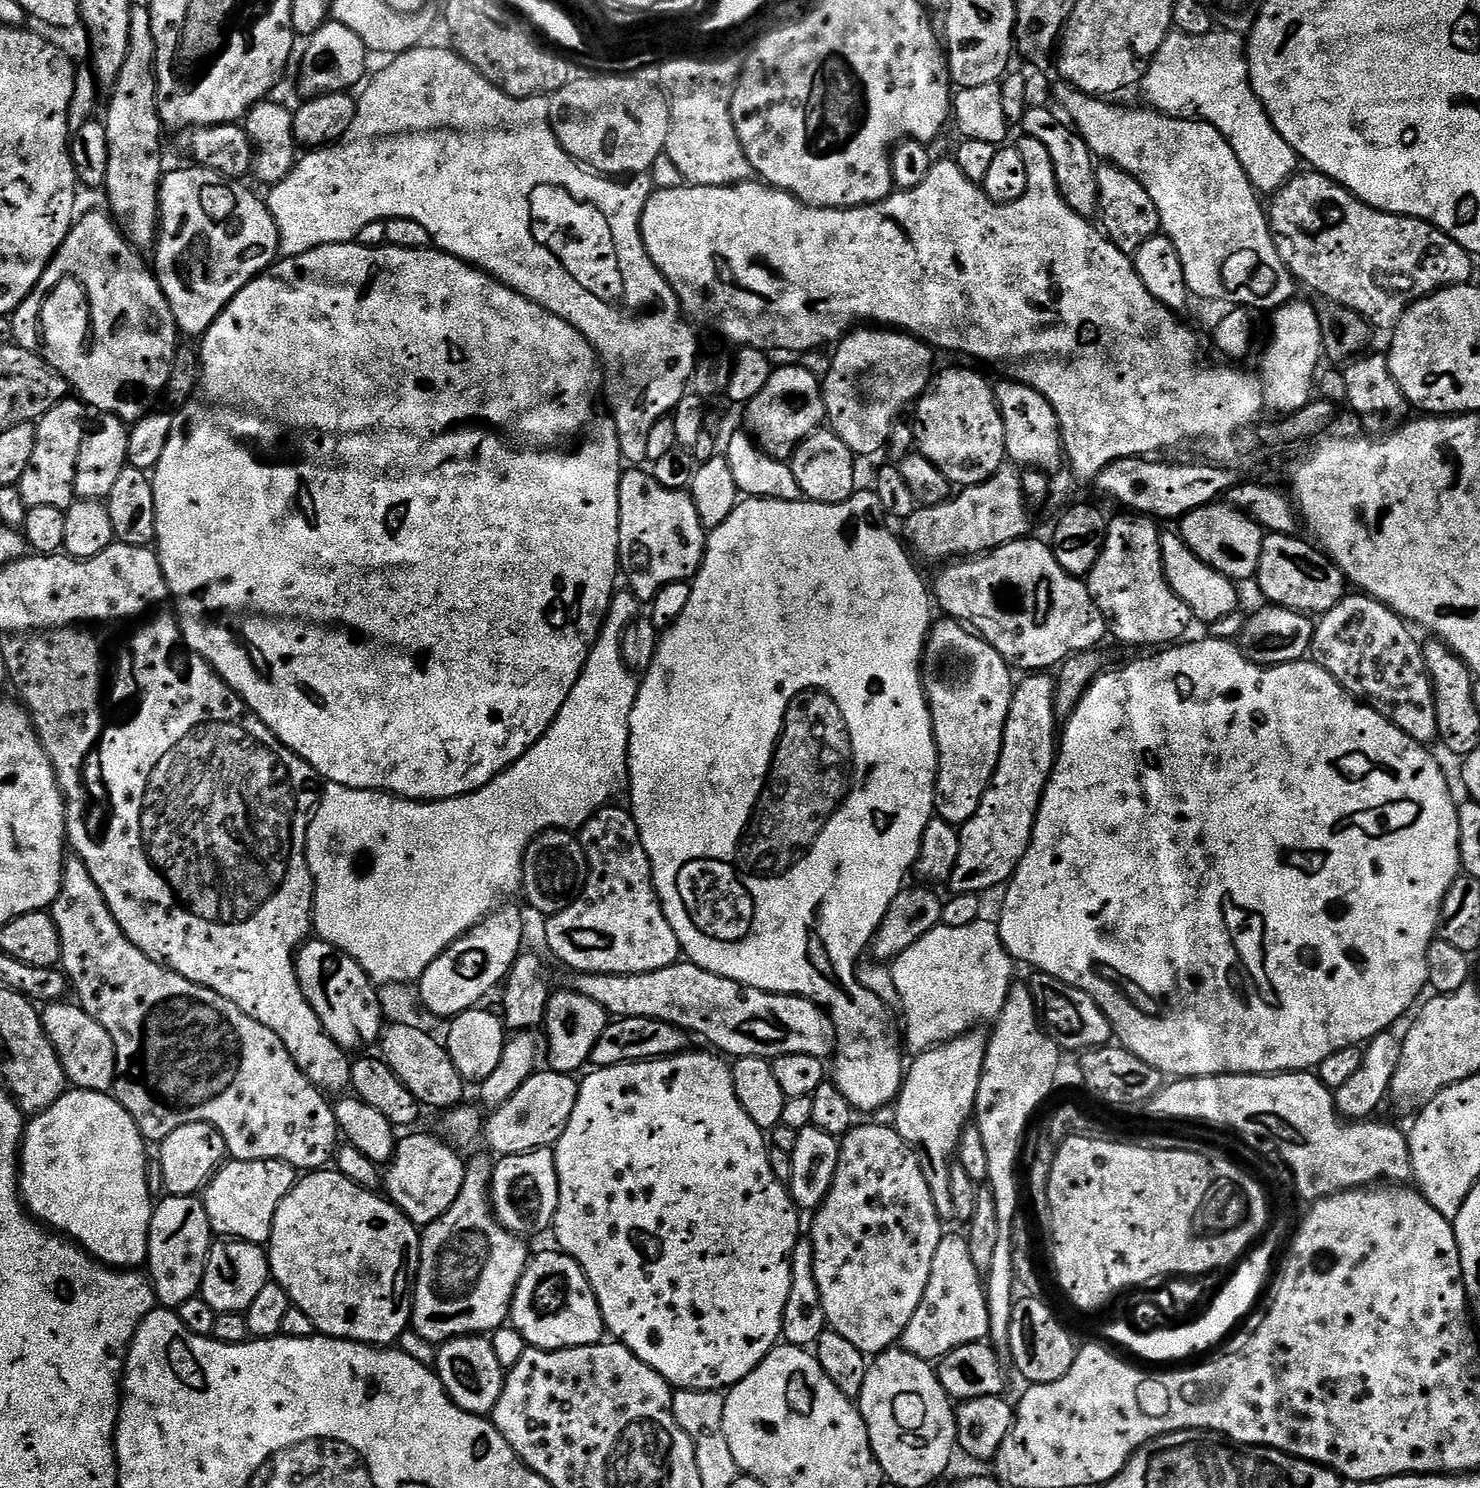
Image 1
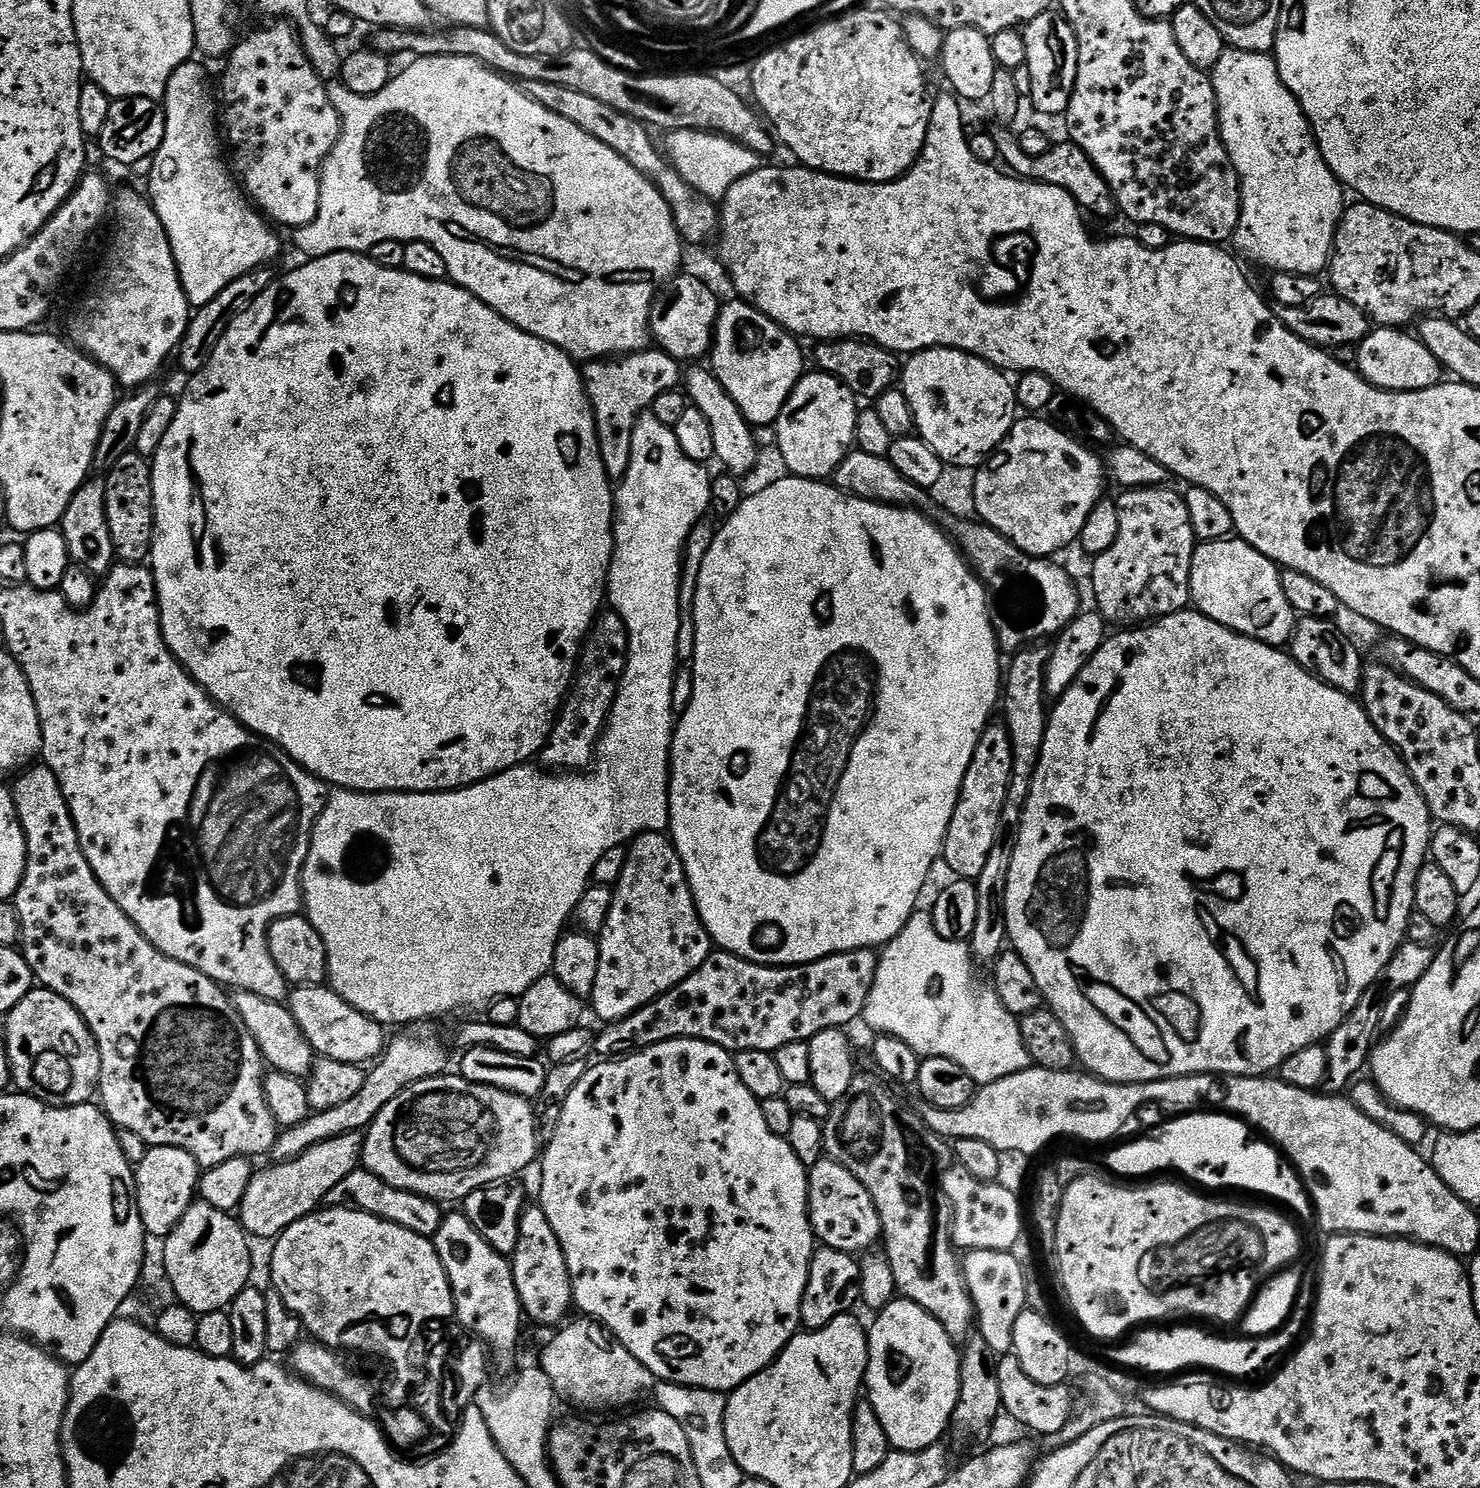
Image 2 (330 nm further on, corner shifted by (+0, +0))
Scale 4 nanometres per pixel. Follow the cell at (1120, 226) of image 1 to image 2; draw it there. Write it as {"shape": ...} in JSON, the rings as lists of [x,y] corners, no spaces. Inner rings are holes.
{"shape":[[[1000,126],[997,129],[991,135],[1000,151],[1000,160],[1003,163],[1008,163],[1007,167],[1021,180],[1034,180],[1038,184],[1049,184],[1066,190],[1076,199],[1081,209],[1088,214],[1093,212],[1096,216],[1108,216],[1111,212],[1117,211],[1116,200],[1112,196],[1106,178],[1102,178],[1098,166],[1094,166],[1094,162],[1090,162],[1088,155],[1077,144],[1071,142],[1053,143],[1042,154],[1028,156],[1026,150],[1022,150],[1019,135],[1015,131],[1012,133],[1011,127]]]}

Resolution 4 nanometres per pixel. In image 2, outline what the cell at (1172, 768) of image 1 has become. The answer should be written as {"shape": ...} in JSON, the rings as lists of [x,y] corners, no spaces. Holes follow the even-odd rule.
{"shape":[[[1195,610],[1161,616],[1143,630],[1117,632],[1120,632],[1117,636],[1109,635],[1094,658],[1084,664],[1076,681],[1055,701],[1056,708],[1054,704],[1048,717],[1046,734],[1040,747],[1040,761],[1034,770],[1028,801],[1024,803],[1024,810],[1020,814],[1020,833],[1016,836],[1014,858],[1010,862],[1004,907],[1008,940],[1022,962],[1026,962],[1030,974],[1034,974],[1052,1015],[1066,1026],[1076,1048],[1077,1061],[1081,1065],[1084,1063],[1083,1067],[1091,1075],[1111,1080],[1113,1084],[1141,1084],[1151,1080],[1165,1080],[1171,1076],[1193,1076],[1199,1072],[1221,1076],[1268,1076],[1275,1073],[1282,1062],[1286,1062],[1286,1058],[1298,1054],[1298,1050],[1327,1041],[1332,1031],[1344,1023],[1348,1015],[1359,1006],[1360,999],[1379,981],[1390,960],[1401,944],[1405,943],[1408,923],[1416,906],[1414,882],[1430,856],[1434,831],[1432,815],[1428,812],[1424,795],[1408,773],[1404,759],[1378,731],[1374,722],[1370,722],[1363,703],[1307,672],[1283,647],[1238,634]]]}

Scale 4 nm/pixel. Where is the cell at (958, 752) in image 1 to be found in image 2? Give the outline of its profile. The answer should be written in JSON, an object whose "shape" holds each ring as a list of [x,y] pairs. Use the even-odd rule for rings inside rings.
{"shape":[[[1000,722],[989,724],[982,738],[978,738],[978,746],[974,750],[974,758],[970,758],[970,766],[966,766],[966,778],[962,778],[960,797],[944,839],[942,858],[950,862],[959,879],[975,882],[982,874],[982,866],[986,866],[986,858],[990,858],[990,850],[998,838],[1013,766],[1014,754],[1008,729]]]}

